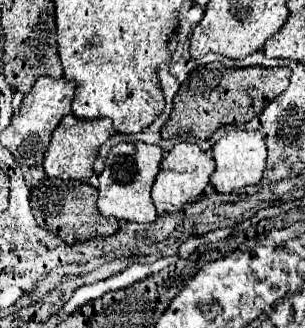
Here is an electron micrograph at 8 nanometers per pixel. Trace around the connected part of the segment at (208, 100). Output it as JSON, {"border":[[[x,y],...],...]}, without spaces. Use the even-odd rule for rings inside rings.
{"border":[[[221,63],[201,65],[189,73],[187,81],[173,97],[173,109],[161,127],[161,137],[171,139],[177,135],[193,135],[195,139],[209,139],[221,125],[243,125],[285,91],[289,77],[289,67],[229,69]]]}

